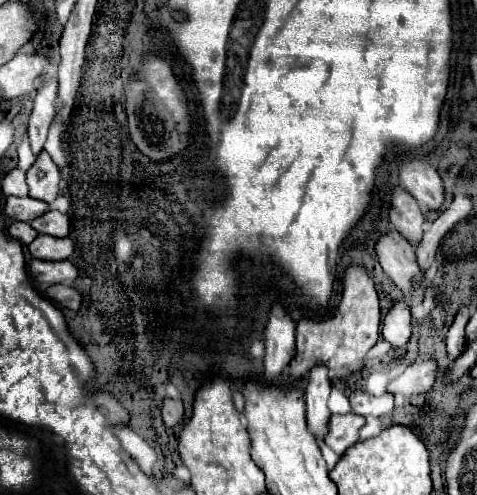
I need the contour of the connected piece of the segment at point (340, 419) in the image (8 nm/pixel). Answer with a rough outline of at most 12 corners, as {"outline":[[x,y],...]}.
{"outline":[[332,415],[324,441],[338,455],[358,441],[364,417]]}

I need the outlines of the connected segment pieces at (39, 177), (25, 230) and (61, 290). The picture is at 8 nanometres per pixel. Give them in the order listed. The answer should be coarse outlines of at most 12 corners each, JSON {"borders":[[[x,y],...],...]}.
{"borders":[[[46,151],[28,169],[30,197],[52,203],[60,171]],[[24,221],[10,223],[10,237],[30,243],[36,231]],[[52,285],[46,295],[56,305],[78,311],[80,293],[70,285]]]}

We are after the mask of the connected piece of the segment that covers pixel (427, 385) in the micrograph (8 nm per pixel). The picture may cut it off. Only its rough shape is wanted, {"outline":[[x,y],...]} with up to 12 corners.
{"outline":[[410,363],[388,383],[390,393],[428,393],[436,363]]}

